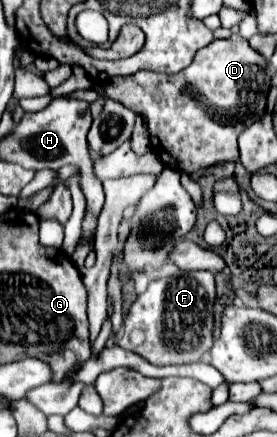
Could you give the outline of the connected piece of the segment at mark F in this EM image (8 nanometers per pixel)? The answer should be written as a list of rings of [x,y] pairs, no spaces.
[[[208,270],[158,278],[150,282],[148,290],[130,306],[118,346],[142,356],[154,366],[198,362],[214,342],[214,300],[216,284]]]

